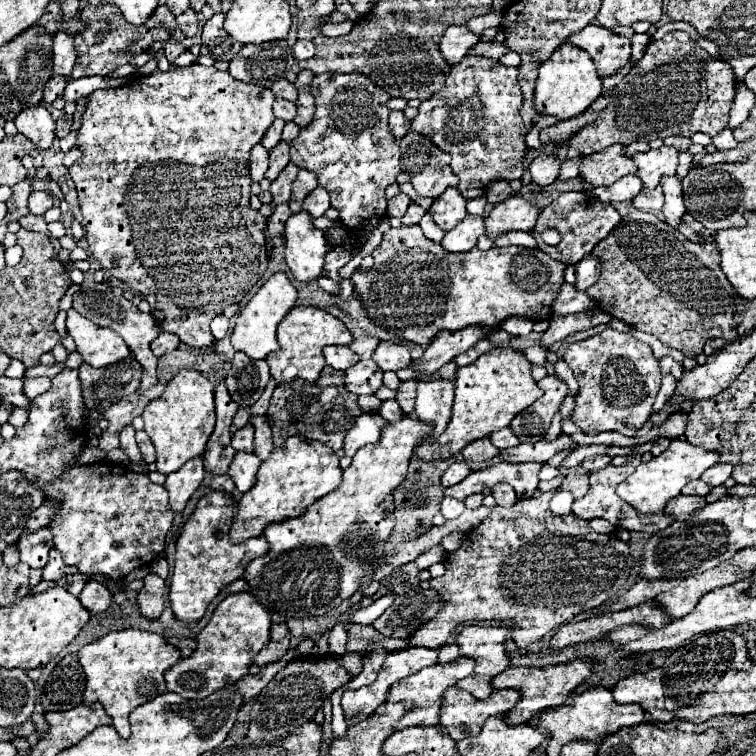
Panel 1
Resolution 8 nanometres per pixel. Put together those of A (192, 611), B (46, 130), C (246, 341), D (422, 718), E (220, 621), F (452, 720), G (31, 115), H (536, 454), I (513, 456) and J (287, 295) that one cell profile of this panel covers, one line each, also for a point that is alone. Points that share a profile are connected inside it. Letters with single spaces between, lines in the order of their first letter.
A
B G
C J
D
E
F
H I

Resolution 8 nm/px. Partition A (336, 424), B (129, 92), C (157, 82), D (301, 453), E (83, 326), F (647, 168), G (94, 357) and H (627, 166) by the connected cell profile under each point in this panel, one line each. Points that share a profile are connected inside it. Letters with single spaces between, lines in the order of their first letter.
A
B C
D
E G
F
H

